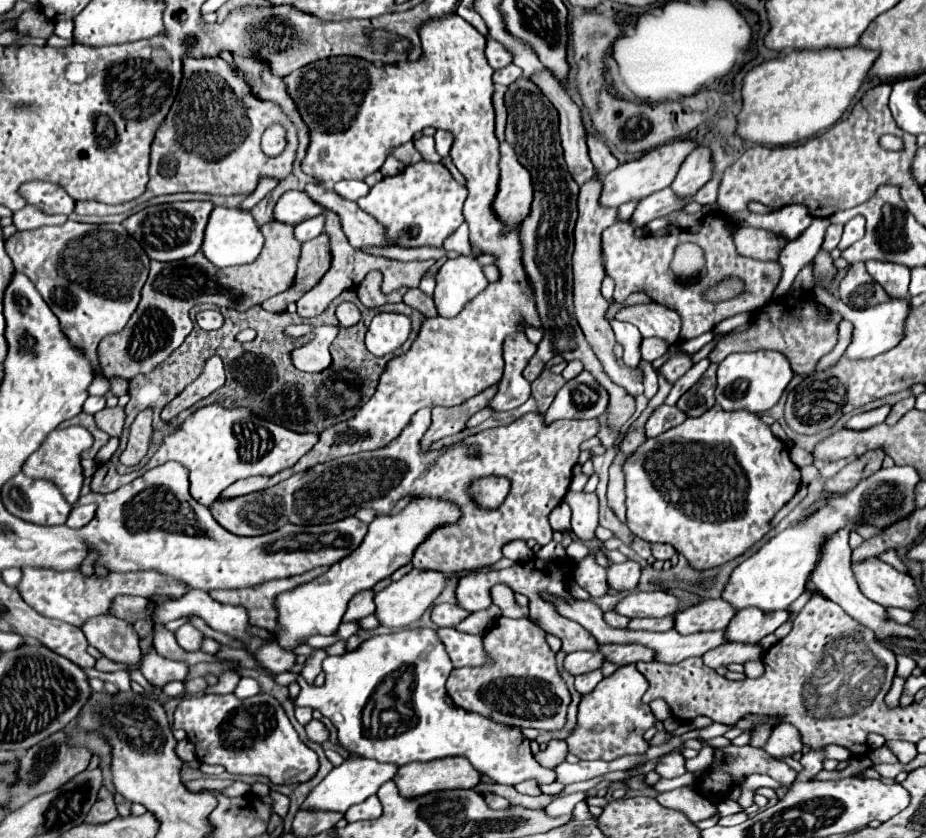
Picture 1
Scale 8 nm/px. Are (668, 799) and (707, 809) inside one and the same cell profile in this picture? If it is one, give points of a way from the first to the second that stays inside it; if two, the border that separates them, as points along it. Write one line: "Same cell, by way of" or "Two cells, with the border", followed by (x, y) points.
Same cell, by way of (703, 811)

